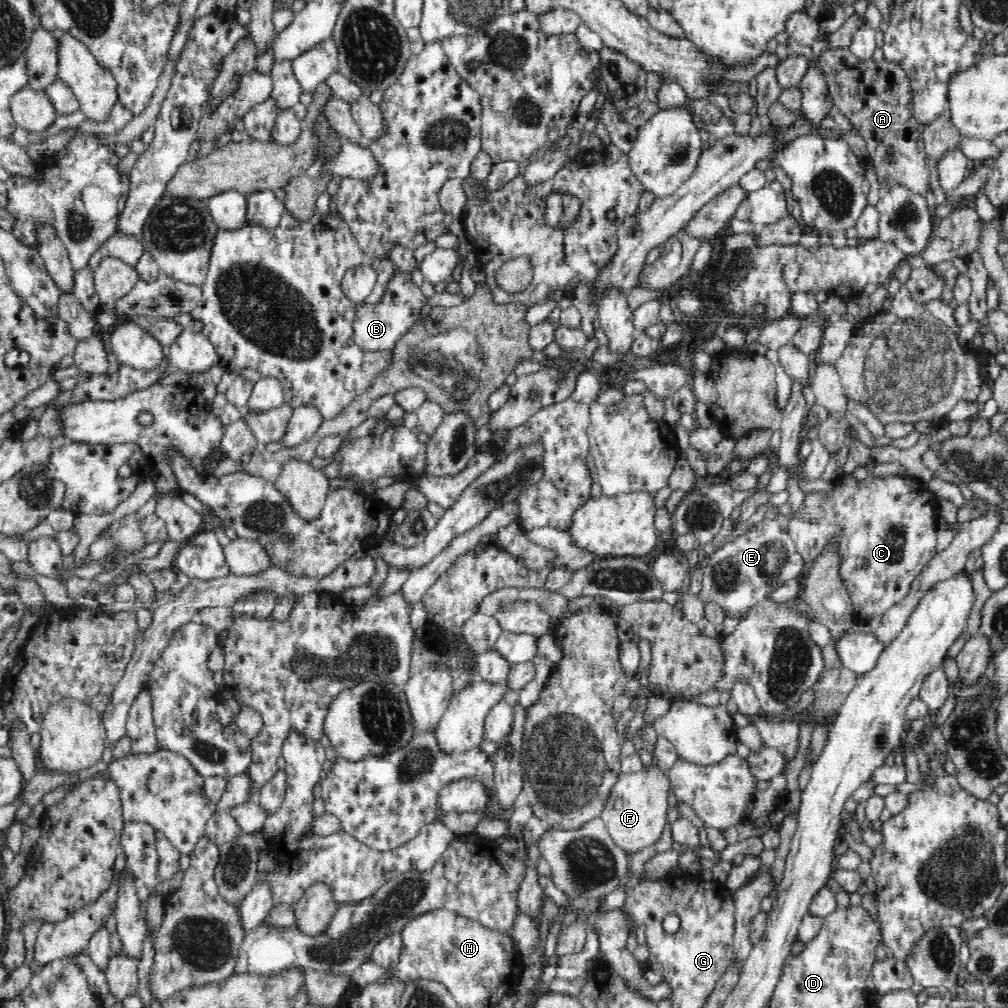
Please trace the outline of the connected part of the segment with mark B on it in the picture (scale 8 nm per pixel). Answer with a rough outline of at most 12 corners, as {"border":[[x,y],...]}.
{"border":[[396,272],[378,305],[360,304],[354,342],[389,354],[426,299]]}

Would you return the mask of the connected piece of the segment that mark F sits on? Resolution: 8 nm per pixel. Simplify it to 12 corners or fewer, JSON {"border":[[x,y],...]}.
{"border":[[670,768],[621,772],[601,812],[630,855],[666,828]]}

